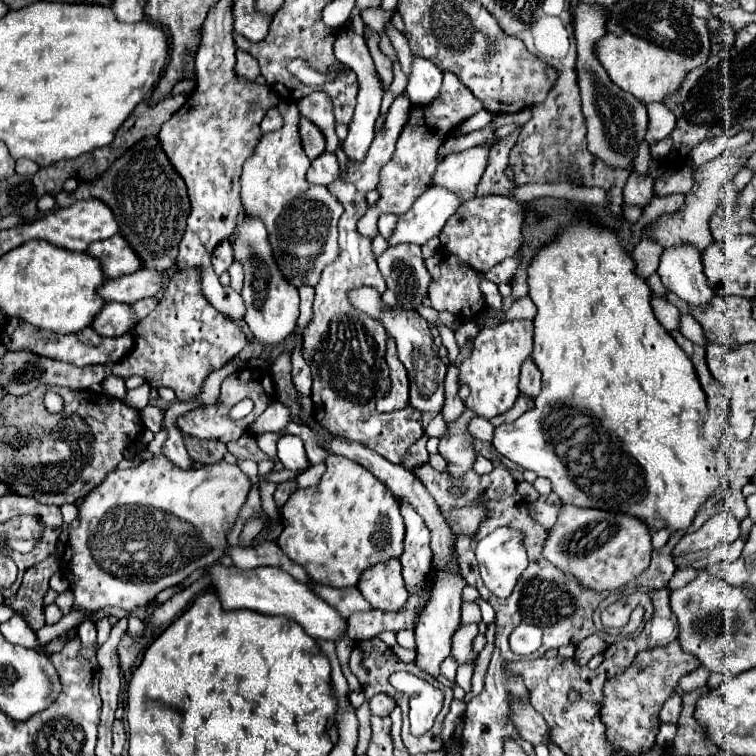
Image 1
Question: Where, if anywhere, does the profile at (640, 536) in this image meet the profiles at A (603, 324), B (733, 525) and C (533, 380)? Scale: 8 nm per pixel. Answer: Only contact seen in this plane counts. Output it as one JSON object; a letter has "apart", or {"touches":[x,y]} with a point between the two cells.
{"A":{"touches":[612,512]},"B":"apart","C":"apart"}

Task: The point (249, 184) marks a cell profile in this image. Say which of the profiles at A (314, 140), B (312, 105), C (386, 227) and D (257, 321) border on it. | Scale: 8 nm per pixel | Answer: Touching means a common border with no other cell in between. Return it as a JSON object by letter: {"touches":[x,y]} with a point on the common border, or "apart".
{"A":{"touches":[301,140]},"B":{"touches":[298,109]},"C":"apart","D":{"touches":[271,249]}}

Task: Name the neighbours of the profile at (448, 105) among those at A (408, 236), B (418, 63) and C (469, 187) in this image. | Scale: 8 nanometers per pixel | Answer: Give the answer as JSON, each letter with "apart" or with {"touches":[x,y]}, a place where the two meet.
{"A":{"touches":[412,202]},"B":{"touches":[437,94]},"C":{"touches":[433,172]}}

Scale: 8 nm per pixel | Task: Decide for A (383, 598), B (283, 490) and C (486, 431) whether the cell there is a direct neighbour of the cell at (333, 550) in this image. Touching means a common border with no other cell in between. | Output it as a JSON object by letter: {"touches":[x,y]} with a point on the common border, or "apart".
{"A":{"touches":[374,565]},"B":{"touches":[289,497]},"C":"apart"}

